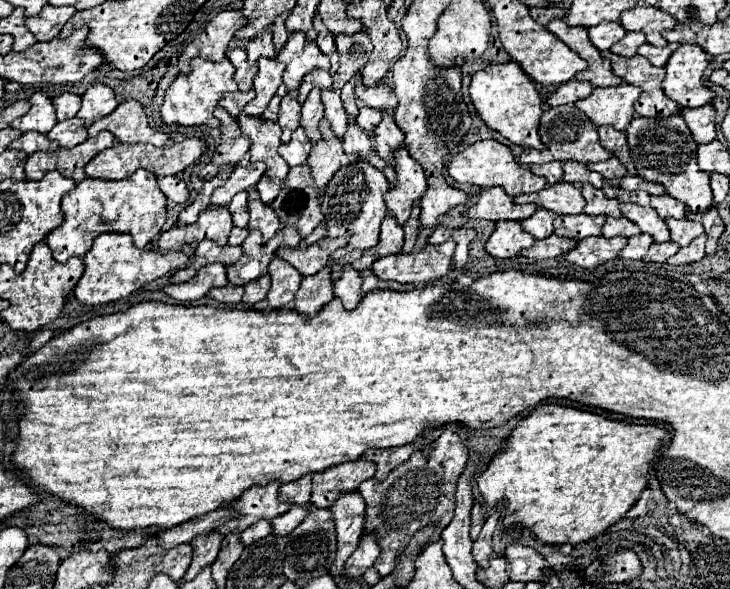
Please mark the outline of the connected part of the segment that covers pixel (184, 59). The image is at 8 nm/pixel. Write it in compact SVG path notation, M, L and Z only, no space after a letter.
M230 10L230 12L220 12L216 14L204 32L196 36L194 42L190 42L182 56L180 56L180 72L188 74L190 72L190 60L200 56L200 58L210 58L210 60L224 60L226 50L230 40L234 38L236 30L240 30L246 24L246 16L240 10Z

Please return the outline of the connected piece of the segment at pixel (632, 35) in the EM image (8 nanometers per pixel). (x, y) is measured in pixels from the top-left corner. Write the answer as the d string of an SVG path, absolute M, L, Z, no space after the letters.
M626 32L626 36L624 36L620 42L616 42L616 44L610 48L610 52L618 54L618 56L630 58L630 56L636 54L638 46L642 46L644 42L646 42L646 36L644 36L642 32Z

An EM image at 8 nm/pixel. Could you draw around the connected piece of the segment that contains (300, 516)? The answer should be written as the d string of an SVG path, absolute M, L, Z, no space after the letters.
M292 506L286 514L272 520L272 534L286 536L288 532L292 532L292 528L296 528L296 524L300 524L300 520L304 520L306 512L306 506Z

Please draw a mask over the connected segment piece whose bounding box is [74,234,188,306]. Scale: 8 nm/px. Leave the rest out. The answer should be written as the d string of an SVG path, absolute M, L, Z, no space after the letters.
M100 234L100 238L94 240L90 252L84 256L86 270L78 286L74 288L74 294L82 304L92 304L92 306L116 302L136 292L144 284L150 284L172 270L184 268L186 264L188 264L188 256L184 252L158 254L152 250L136 248L130 234Z

